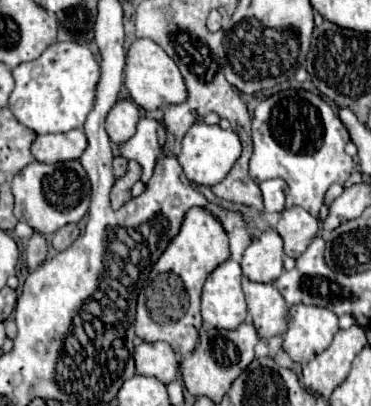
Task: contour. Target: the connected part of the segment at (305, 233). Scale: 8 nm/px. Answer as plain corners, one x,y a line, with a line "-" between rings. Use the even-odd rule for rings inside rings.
288,207
280,213
276,231
284,239
284,253
298,259
318,233
318,219
302,207

